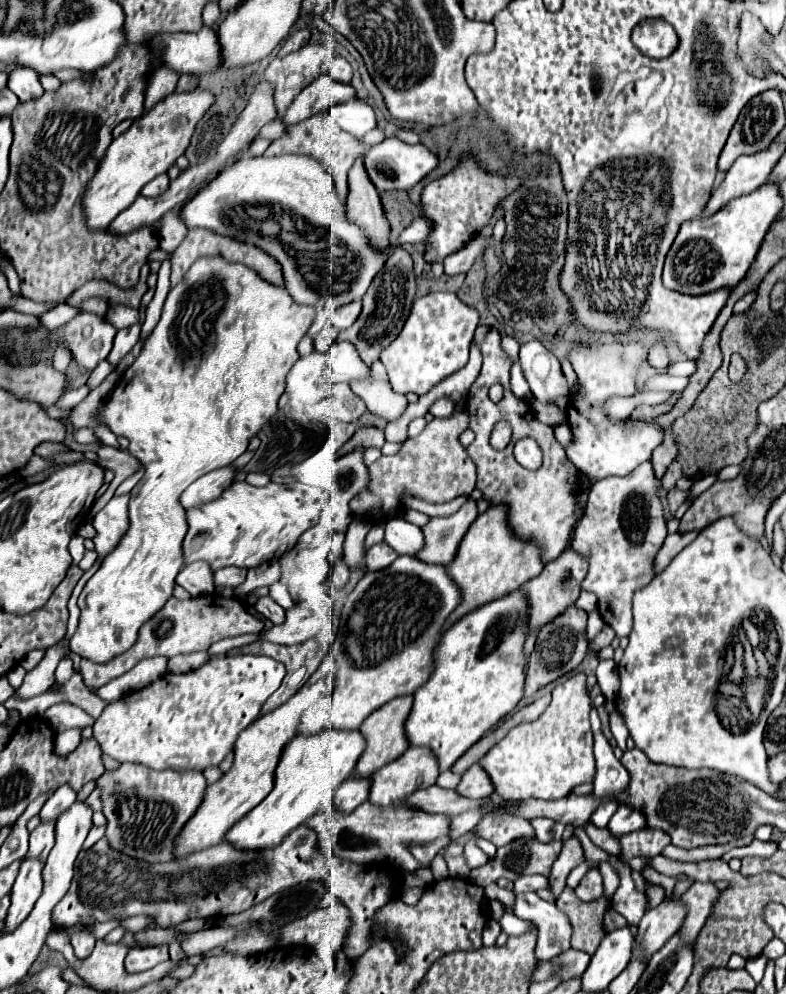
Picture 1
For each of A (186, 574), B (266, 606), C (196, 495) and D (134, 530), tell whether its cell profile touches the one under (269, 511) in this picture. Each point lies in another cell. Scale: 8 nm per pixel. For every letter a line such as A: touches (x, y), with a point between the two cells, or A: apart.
A: touches (203, 560)
B: apart
C: touches (211, 499)
D: touches (184, 536)

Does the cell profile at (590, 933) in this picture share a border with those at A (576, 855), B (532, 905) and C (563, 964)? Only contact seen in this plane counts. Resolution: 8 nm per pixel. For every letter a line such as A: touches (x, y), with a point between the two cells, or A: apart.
A: touches (561, 891)
B: touches (568, 921)
C: touches (579, 949)

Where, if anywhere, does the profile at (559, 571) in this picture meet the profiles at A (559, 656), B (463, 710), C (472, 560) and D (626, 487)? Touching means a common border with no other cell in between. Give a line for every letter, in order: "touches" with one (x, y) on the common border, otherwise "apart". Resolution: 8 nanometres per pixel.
A: touches (558, 615)
B: touches (527, 610)
C: touches (532, 577)
D: touches (585, 560)

